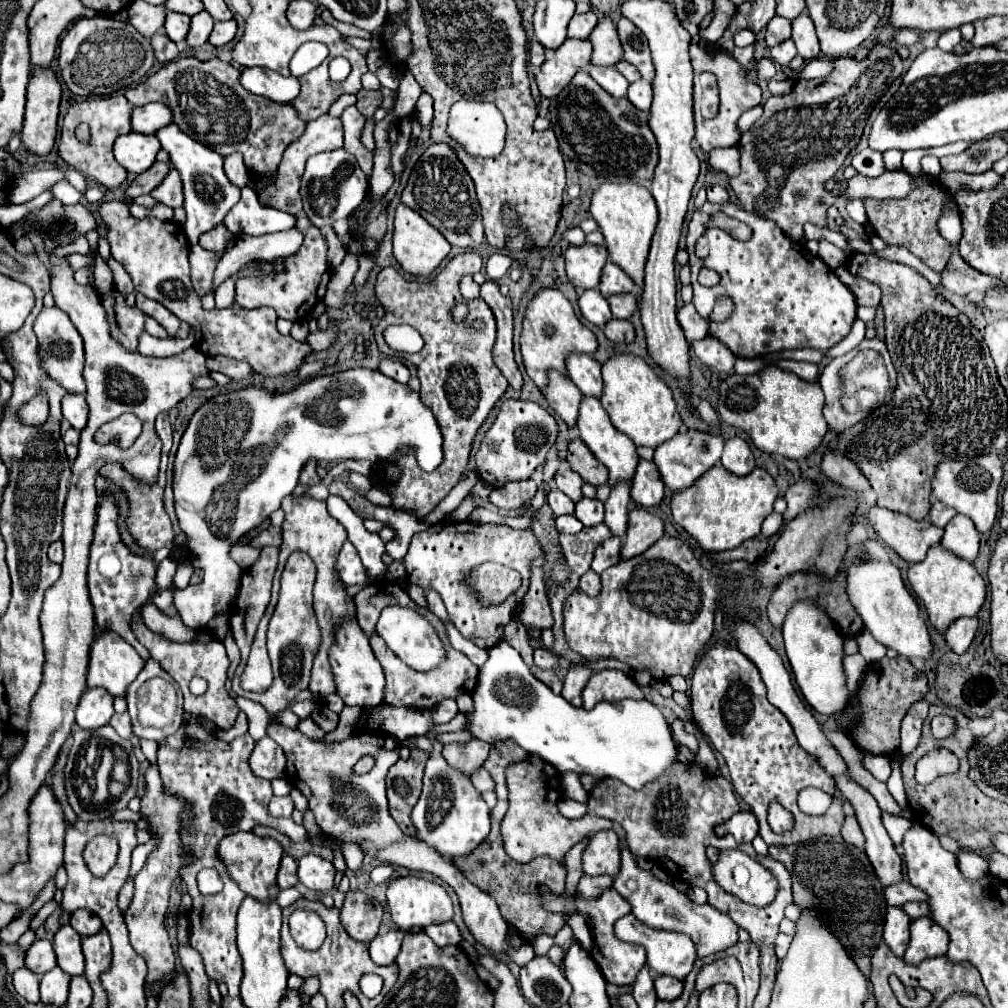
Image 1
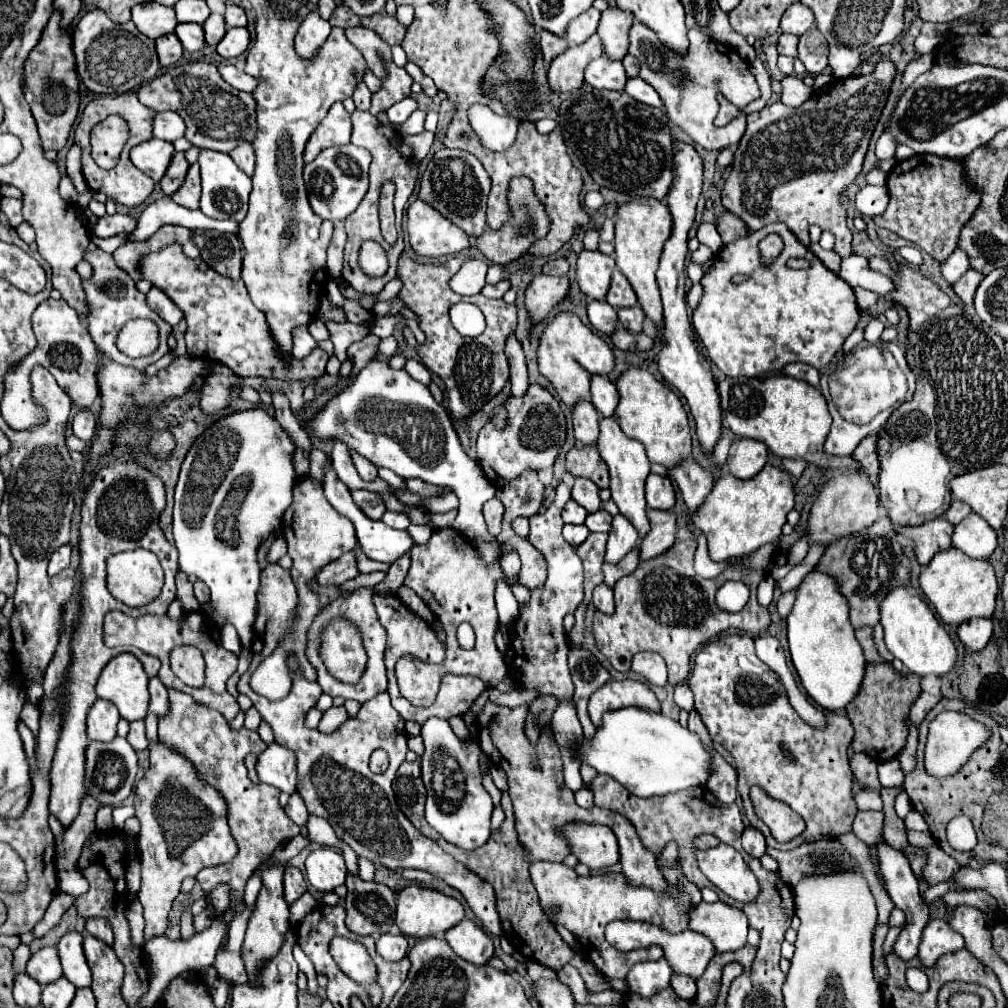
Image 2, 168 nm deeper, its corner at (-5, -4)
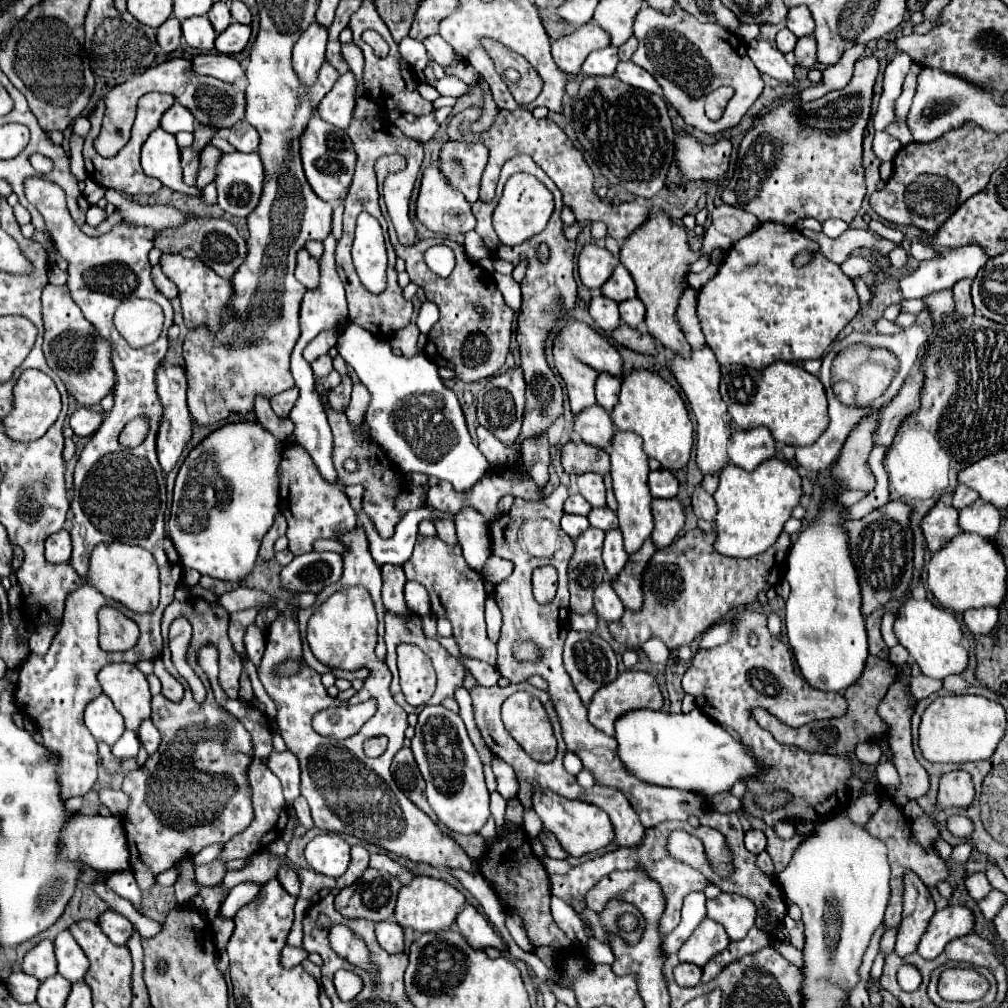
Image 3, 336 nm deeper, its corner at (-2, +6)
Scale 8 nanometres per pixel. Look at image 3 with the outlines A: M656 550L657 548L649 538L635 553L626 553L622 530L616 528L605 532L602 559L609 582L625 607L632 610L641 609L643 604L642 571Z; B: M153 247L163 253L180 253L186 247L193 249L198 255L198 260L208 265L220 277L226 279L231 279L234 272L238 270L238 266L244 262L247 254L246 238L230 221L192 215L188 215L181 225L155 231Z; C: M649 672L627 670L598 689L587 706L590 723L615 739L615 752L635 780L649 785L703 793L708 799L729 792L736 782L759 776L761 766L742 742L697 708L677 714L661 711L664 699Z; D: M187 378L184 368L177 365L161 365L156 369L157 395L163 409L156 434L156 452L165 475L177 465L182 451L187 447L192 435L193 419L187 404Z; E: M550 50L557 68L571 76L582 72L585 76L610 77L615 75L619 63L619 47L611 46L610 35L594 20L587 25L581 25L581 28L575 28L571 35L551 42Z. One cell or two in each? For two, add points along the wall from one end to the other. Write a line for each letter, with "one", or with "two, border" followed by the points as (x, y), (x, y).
A: two, border (628, 553), (626, 562), (621, 569), (615, 576), (609, 579)
B: one
C: two, border (658, 710), (652, 708), (633, 708), (623, 712), (613, 722), (613, 735)
D: one
E: two, border (610, 46), (594, 50), (583, 61), (580, 68), (581, 71)

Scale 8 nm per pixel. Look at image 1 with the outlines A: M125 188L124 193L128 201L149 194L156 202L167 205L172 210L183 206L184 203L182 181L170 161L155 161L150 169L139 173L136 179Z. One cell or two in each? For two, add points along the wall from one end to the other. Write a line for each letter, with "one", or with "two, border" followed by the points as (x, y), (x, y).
A: two, border (171, 166), (159, 185), (148, 193)

